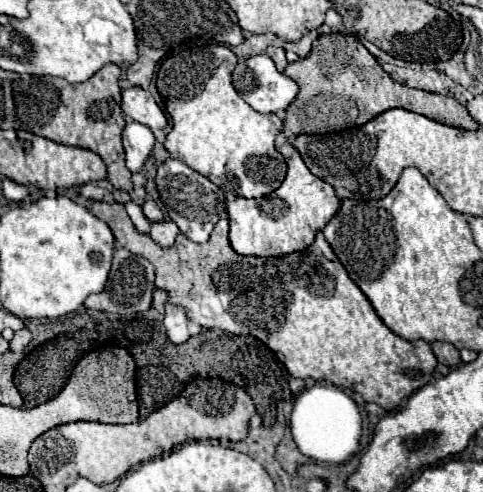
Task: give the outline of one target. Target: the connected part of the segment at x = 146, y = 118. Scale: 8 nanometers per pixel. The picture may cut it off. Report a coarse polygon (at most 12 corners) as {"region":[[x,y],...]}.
{"region":[[142,88],[122,92],[126,118],[158,130],[166,116]]}

